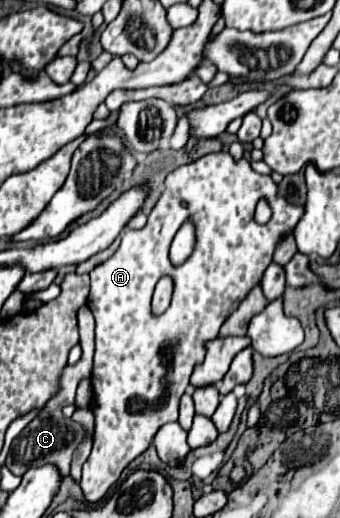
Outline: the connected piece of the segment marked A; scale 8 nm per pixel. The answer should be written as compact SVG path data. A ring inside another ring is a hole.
M212 152L212 154L206 154L190 164L184 164L184 166L178 166L176 170L172 170L166 180L164 180L164 192L162 196L158 198L156 206L152 208L152 212L148 214L148 222L144 228L140 230L130 230L128 226L124 228L122 232L122 242L118 246L118 250L102 264L98 264L92 272L90 272L90 294L88 294L88 308L92 310L94 318L96 318L96 352L94 352L94 368L92 368L92 376L90 376L90 382L92 382L92 414L94 414L94 448L88 456L88 460L84 462L82 466L82 480L80 480L80 486L84 490L84 496L88 502L98 502L106 490L120 478L122 470L136 458L140 456L152 442L156 430L160 426L164 426L166 422L176 422L178 420L178 404L180 404L180 398L186 390L186 386L190 384L190 374L194 370L194 364L202 362L204 360L204 342L206 340L212 340L216 338L220 326L224 324L224 320L238 308L240 300L246 298L246 294L250 292L252 286L256 286L258 282L262 282L262 276L264 276L264 270L268 268L268 264L272 262L272 254L274 254L274 248L276 244L280 242L280 238L288 232L288 230L294 230L296 222L300 220L304 208L302 206L294 206L290 204L286 198L278 198L278 186L272 182L270 176L262 176L258 172L254 172L250 168L250 160L242 158L242 160L234 160L232 154L228 152ZM264 198L272 210L272 218L266 222L266 224L258 224L254 220L254 210L256 210L256 204L258 200ZM186 220L192 220L194 226L196 226L196 250L192 250L192 258L188 258L188 262L180 264L180 266L174 266L170 262L170 256L168 256L168 250L170 250L170 244L172 244L172 238L176 236L178 228L186 222ZM162 276L172 276L174 278L174 294L172 294L172 304L168 306L168 310L162 314L162 316L154 316L152 310L150 310L150 300L152 300L152 292L154 292L154 286L156 282L162 278Z

